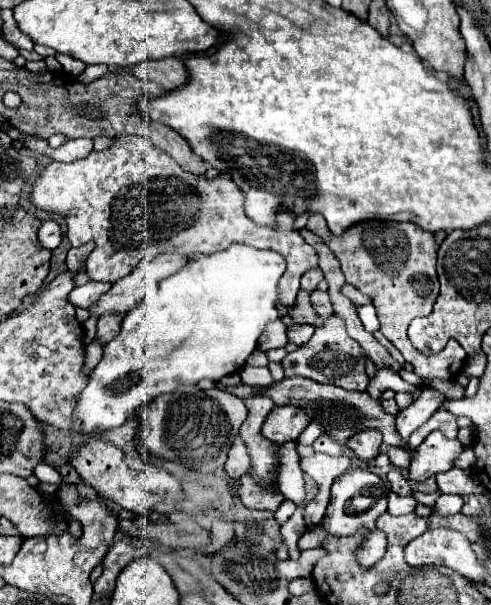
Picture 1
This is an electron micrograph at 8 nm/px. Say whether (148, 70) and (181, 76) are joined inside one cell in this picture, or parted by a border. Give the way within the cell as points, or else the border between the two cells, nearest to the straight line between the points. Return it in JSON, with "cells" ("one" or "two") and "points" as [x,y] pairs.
{"cells":"one","points":[[165,69]]}

